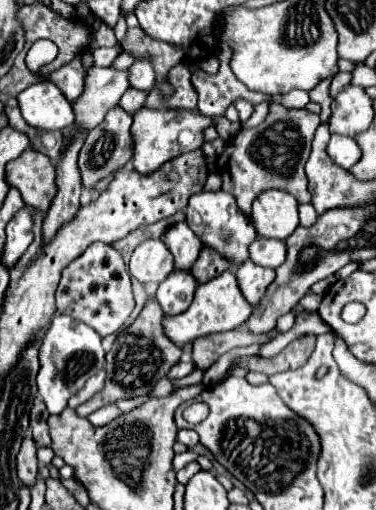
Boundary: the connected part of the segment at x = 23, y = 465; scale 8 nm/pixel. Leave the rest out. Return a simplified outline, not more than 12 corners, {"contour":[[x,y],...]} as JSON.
{"contour":[[27,436],[17,454],[17,474],[25,486],[37,478],[37,446]]}

